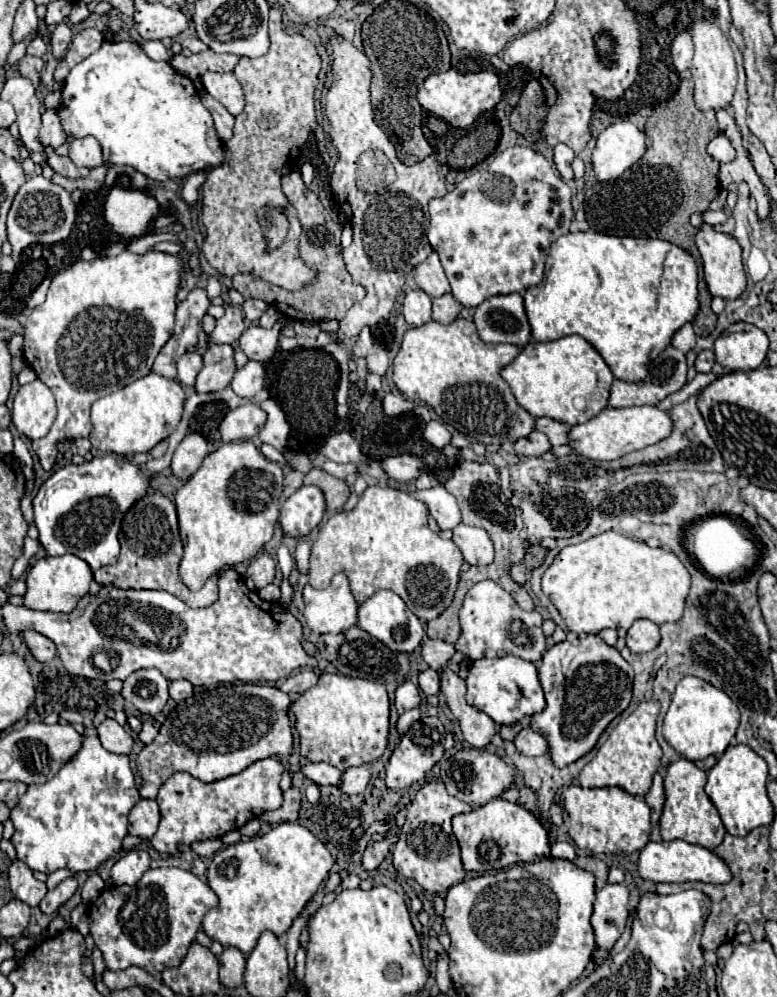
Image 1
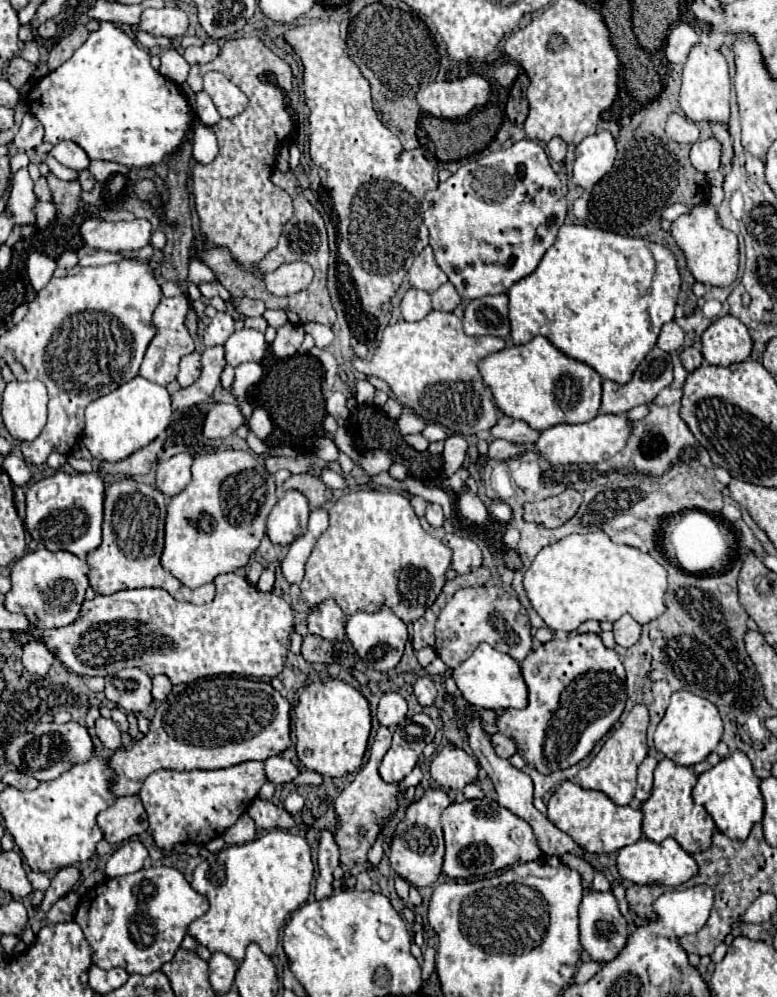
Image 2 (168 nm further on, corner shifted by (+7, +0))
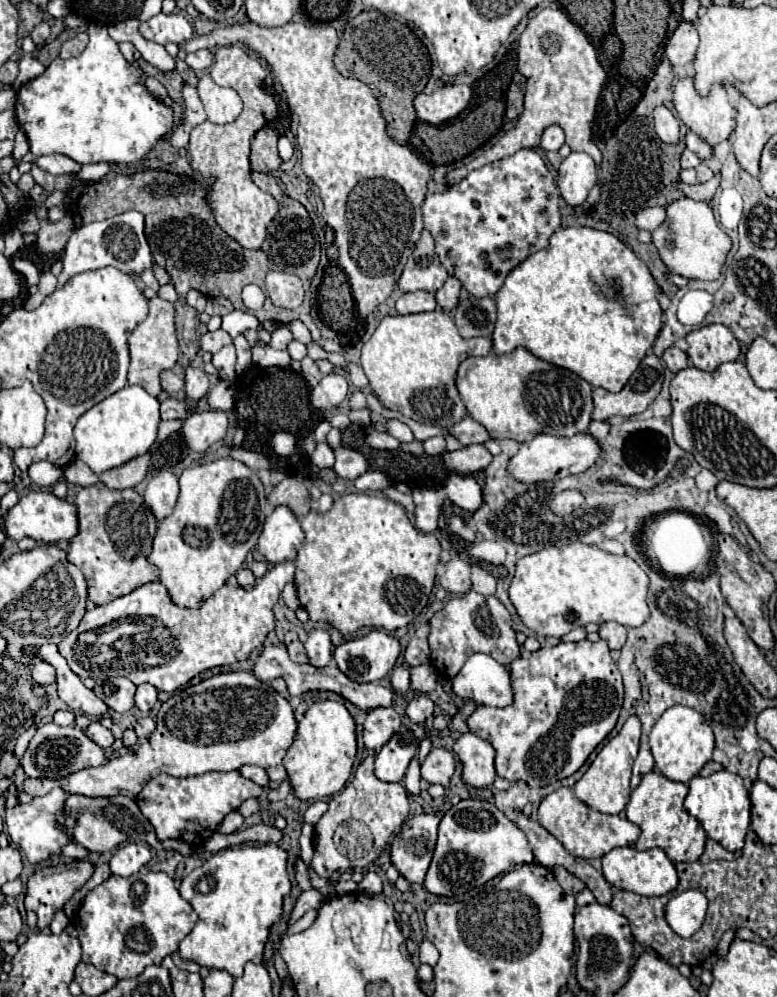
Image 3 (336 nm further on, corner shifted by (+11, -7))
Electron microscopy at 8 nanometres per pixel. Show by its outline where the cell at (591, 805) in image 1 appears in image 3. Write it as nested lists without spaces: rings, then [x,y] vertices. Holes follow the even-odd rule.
[[[561,787],[561,789],[553,791],[551,795],[547,795],[539,805],[537,817],[539,817],[539,823],[551,835],[555,835],[563,843],[565,849],[569,849],[569,853],[573,853],[575,857],[581,857],[581,859],[599,859],[615,847],[633,845],[637,841],[637,837],[641,835],[641,829],[635,823],[631,823],[627,817],[605,815],[605,813],[591,809],[583,801],[579,801],[571,787]]]

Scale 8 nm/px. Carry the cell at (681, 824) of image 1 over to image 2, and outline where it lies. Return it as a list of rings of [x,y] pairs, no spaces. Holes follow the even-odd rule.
[[[663,758],[657,764],[653,790],[651,790],[649,798],[641,804],[641,812],[645,816],[643,818],[643,834],[647,836],[647,840],[663,842],[665,838],[671,836],[679,842],[679,846],[687,854],[703,852],[711,846],[711,836],[713,836],[715,822],[707,814],[707,810],[703,806],[695,804],[693,798],[691,798],[691,790],[695,786],[695,782],[697,782],[697,774],[691,768],[677,766],[669,758]]]

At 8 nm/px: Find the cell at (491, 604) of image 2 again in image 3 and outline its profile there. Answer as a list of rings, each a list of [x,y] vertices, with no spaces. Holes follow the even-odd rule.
[[[467,591],[461,597],[449,597],[445,607],[431,617],[429,635],[431,663],[439,675],[453,679],[471,653],[487,653],[497,663],[509,665],[519,657],[519,645],[515,639],[513,617],[497,597],[485,597],[475,591]]]

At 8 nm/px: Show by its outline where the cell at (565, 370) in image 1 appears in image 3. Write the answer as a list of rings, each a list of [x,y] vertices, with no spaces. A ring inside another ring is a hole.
[[[517,347],[509,355],[489,353],[487,357],[465,359],[457,375],[457,389],[461,393],[461,399],[465,401],[465,407],[469,409],[469,417],[485,425],[485,429],[493,433],[493,439],[515,439],[525,443],[539,433],[571,437],[575,433],[587,431],[591,423],[591,413],[593,413],[591,385],[583,381],[579,375],[535,357],[525,347]]]

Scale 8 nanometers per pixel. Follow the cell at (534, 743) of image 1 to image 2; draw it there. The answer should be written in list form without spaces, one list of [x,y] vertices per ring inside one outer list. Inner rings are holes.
[[[493,734],[493,736],[491,736],[491,746],[495,748],[495,754],[497,754],[499,758],[511,758],[511,756],[515,754],[515,744],[513,744],[513,740],[505,738],[503,734]]]

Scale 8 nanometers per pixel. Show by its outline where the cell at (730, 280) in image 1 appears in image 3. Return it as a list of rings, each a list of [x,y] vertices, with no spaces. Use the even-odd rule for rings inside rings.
[[[687,197],[667,205],[667,219],[653,231],[653,245],[671,273],[683,275],[685,279],[717,281],[731,249],[731,237],[719,229],[707,203]]]

